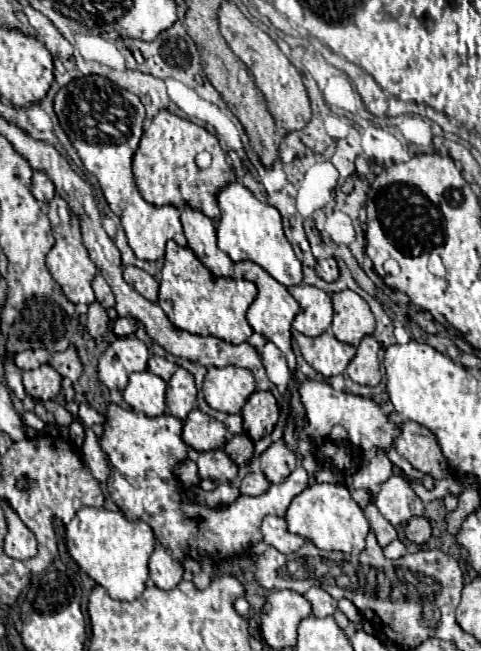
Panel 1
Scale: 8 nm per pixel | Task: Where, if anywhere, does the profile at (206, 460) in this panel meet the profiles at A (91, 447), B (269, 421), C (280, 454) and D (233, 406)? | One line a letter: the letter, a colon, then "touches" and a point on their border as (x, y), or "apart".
A: apart
B: apart
C: apart
D: apart

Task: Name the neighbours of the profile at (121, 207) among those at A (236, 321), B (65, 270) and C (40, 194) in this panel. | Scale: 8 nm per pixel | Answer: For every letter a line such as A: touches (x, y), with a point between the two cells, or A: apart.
A: touches (173, 241)
B: apart
C: apart

